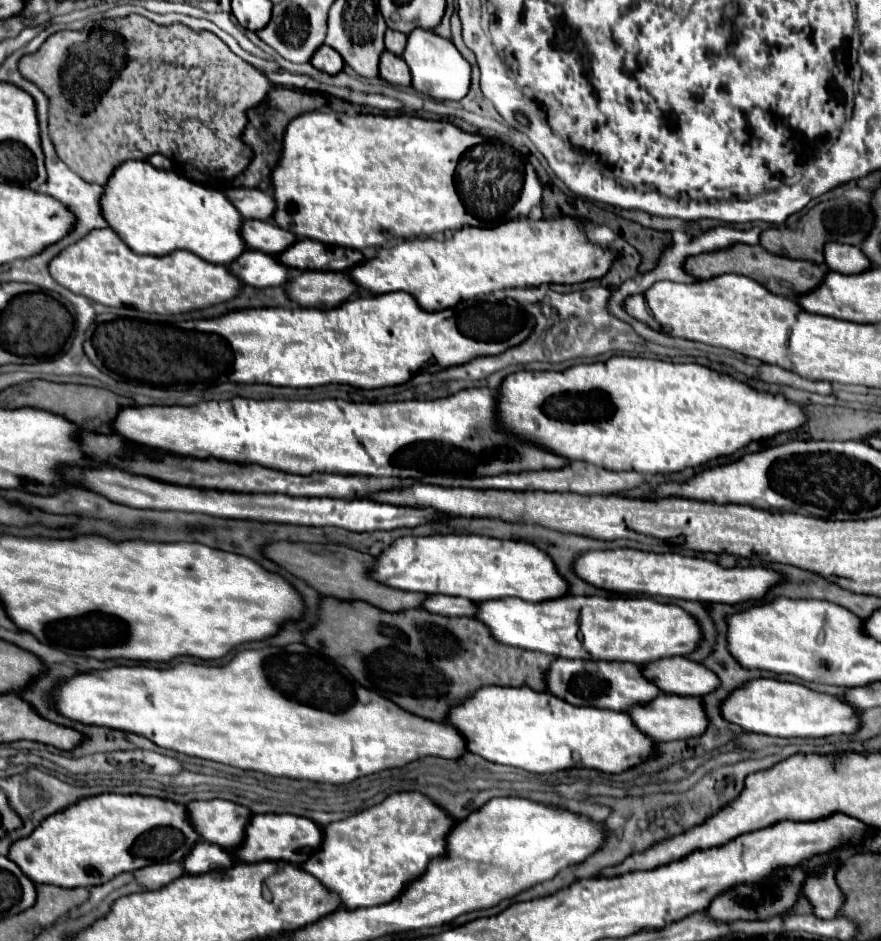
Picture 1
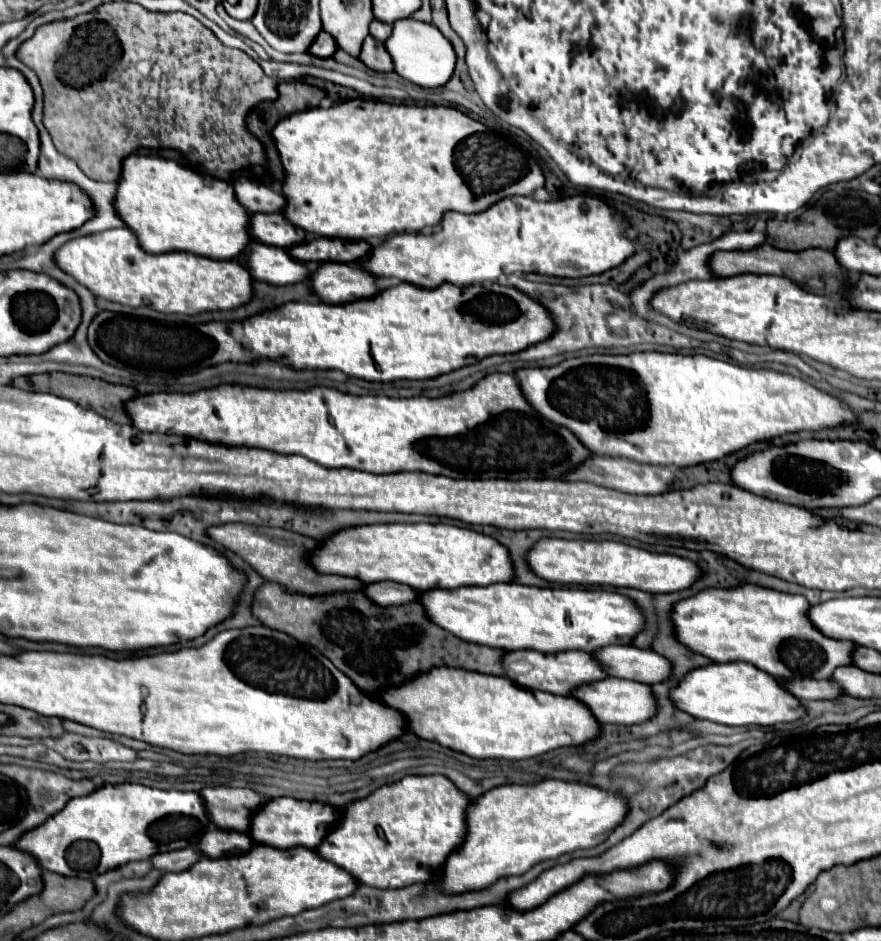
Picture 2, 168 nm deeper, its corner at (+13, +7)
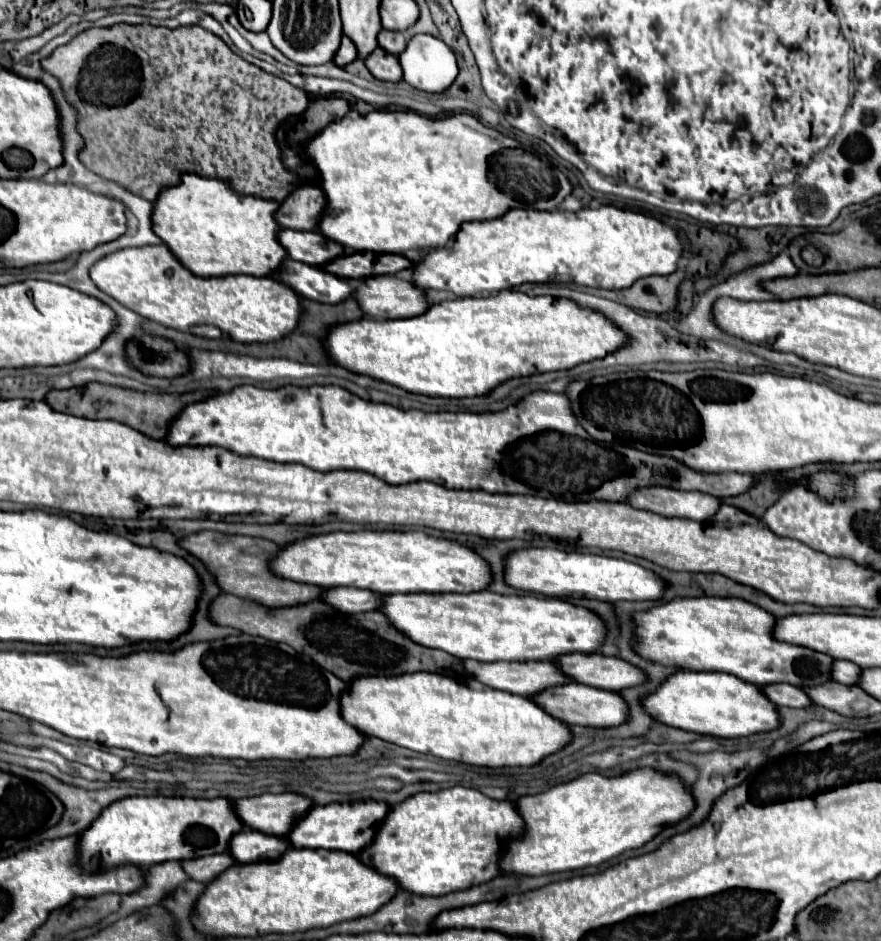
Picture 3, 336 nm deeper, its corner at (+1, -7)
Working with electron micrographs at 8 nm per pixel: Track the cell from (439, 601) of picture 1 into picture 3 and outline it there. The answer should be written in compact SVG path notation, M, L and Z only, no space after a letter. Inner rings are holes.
M338 587L326 589L322 601L342 613L368 613L382 609L384 595L376 595L372 591L356 591L352 587Z

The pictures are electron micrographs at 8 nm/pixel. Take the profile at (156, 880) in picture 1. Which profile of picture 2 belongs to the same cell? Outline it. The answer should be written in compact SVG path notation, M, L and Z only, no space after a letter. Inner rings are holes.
M186 847L186 849L178 849L178 851L168 851L168 853L156 853L150 861L152 861L154 869L180 873L180 871L192 867L200 857L202 857L202 853L198 849Z

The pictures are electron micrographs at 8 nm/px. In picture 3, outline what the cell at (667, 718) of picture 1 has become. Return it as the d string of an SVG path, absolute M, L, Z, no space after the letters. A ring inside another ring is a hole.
M570 683L568 687L556 687L556 691L548 691L548 695L540 695L540 699L536 701L542 703L542 707L550 715L566 721L568 725L588 725L604 729L604 727L618 727L630 721L630 707L620 693L580 683Z

